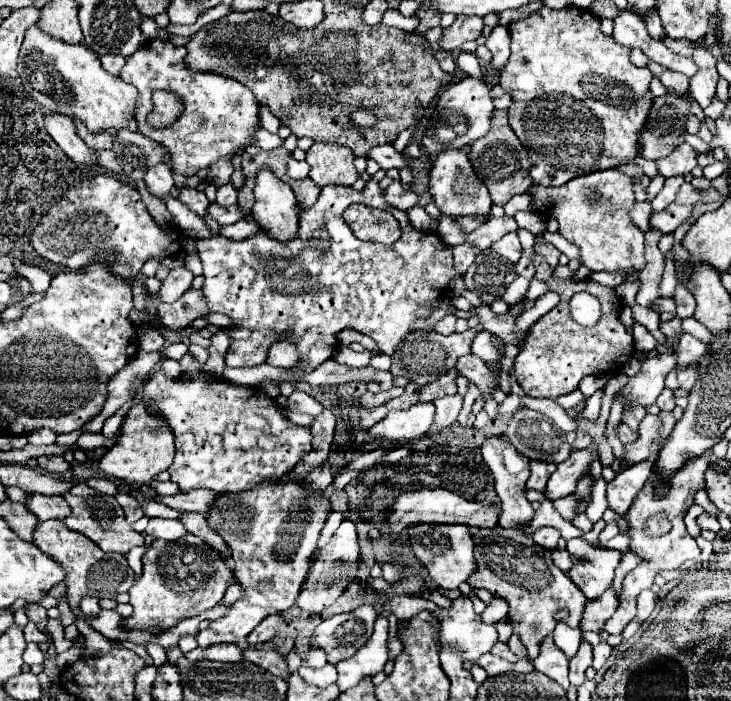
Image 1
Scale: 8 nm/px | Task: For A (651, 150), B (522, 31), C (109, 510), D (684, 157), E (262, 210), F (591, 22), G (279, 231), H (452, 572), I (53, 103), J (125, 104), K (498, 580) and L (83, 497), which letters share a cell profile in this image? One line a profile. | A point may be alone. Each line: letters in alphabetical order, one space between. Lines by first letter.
A
B F
C L
D
E G
H
I J
K

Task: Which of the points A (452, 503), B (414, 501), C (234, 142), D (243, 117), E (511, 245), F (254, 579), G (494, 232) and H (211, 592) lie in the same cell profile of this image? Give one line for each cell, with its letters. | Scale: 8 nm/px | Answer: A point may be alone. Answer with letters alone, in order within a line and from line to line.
A B
C D
E
F
G
H

